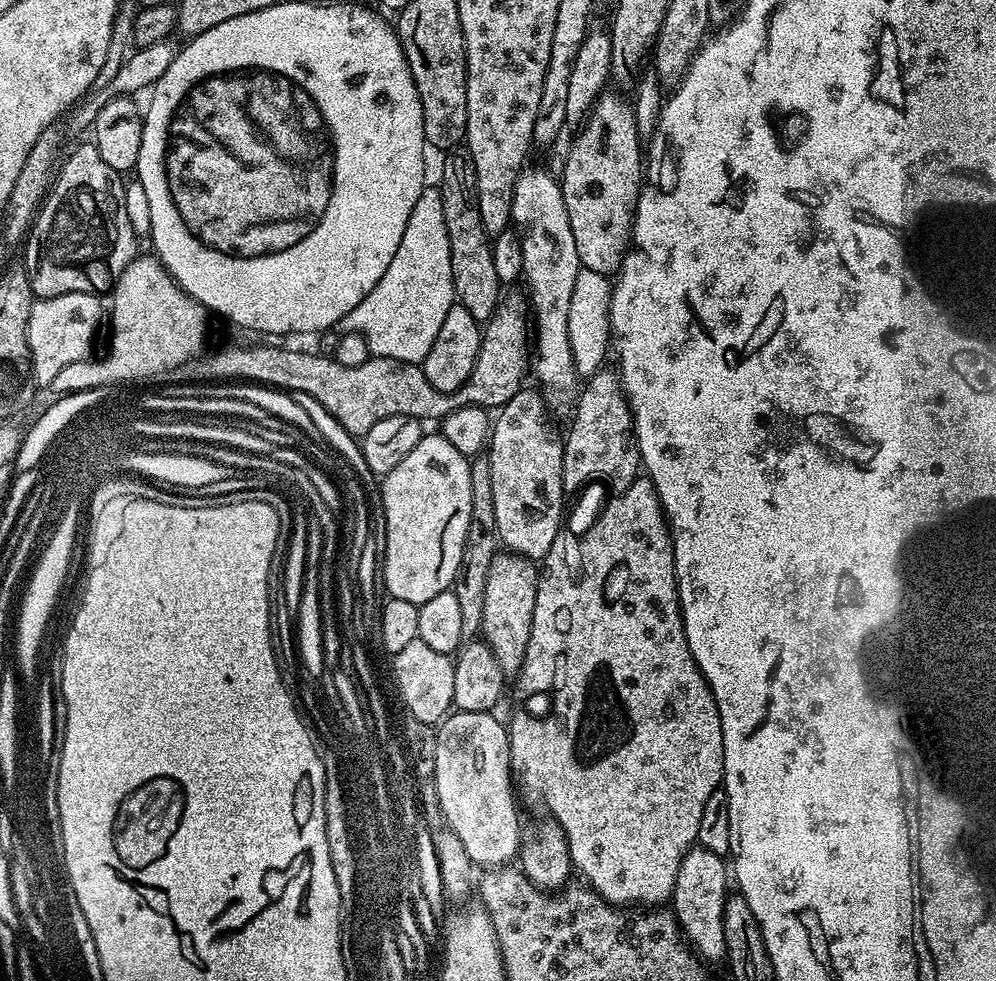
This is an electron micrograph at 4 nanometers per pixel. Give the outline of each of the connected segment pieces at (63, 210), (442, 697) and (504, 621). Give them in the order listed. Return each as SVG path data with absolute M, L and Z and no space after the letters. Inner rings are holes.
M95 143L80 144L65 160L63 157L23 245L22 267L28 275L28 285L33 297L54 298L58 294L79 292L107 293L115 285L122 270L126 270L128 263L136 259L136 232L132 229L128 208L112 179L112 168L102 162Z
M419 638L409 642L402 650L391 657L392 680L396 683L395 695L407 711L419 721L431 726L439 725L445 716L453 711L454 698L454 660L447 652L433 650Z
M507 550L497 551L496 557L490 562L490 572L486 574L486 602L482 602L482 626L480 631L484 643L490 646L490 650L494 654L494 658L498 662L498 666L505 674L515 674L519 672L520 667L524 665L524 655L526 654L526 642L530 642L530 626L534 622L534 598L536 597L536 578L538 575L538 568L533 561L526 559L525 556L520 556L516 552L509 552Z

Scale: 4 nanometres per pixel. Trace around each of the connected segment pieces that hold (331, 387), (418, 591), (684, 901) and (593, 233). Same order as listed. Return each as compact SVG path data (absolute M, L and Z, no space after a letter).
M520 294L508 295L501 301L499 307L496 308L492 318L487 321L485 328L482 332L480 340L478 357L475 359L473 370L470 372L470 377L466 382L454 392L443 392L442 390L434 390L434 386L430 386L430 382L424 376L424 369L421 365L411 364L410 362L398 362L394 358L382 358L381 356L372 356L366 362L362 362L362 366L342 366L335 358L331 356L322 356L315 350L309 350L309 352L299 352L296 348L271 348L270 345L264 344L261 348L220 348L217 352L209 351L207 354L201 355L199 358L191 361L190 369L197 376L201 382L251 382L255 385L267 385L269 388L283 389L287 393L301 392L302 394L311 394L318 402L322 402L322 406L326 406L326 410L330 410L330 414L334 414L334 418L341 423L341 426L355 438L363 438L365 434L370 430L370 426L374 426L377 422L382 422L382 418L394 418L395 416L409 416L415 420L421 422L439 422L444 419L446 414L450 414L456 409L460 409L462 406L478 405L485 410L496 410L500 406L504 405L510 400L518 391L521 391L521 384L519 384L525 374L527 375L530 366L530 341L532 338L532 328L530 325L530 304L527 297Z
M426 434L420 439L418 446L414 446L414 450L410 450L410 454L406 454L406 458L402 458L402 462L398 462L398 466L394 466L394 470L390 470L390 474L383 477L380 493L384 499L384 509L386 510L383 580L387 595L391 598L402 598L402 602L414 602L418 606L430 602L430 598L434 598L434 594L442 594L451 589L452 583L455 582L458 574L458 566L462 562L462 546L466 546L466 529L470 527L469 457L463 456L458 450L454 450L454 446L450 446L450 442L446 442L444 436Z
M699 846L688 849L688 853L682 858L682 866L678 866L678 878L674 882L670 911L680 923L685 941L705 962L725 959L726 934L722 930L722 914L730 895L728 884L730 888L730 868L725 857Z
M604 90L592 103L584 123L579 125L577 132L580 133L573 138L564 156L564 169L558 172L562 202L566 202L570 230L574 233L574 246L578 246L580 266L606 277L619 273L620 264L632 244L632 217L642 187L642 139L635 126L633 105L627 99L624 101L619 91L616 92Z

